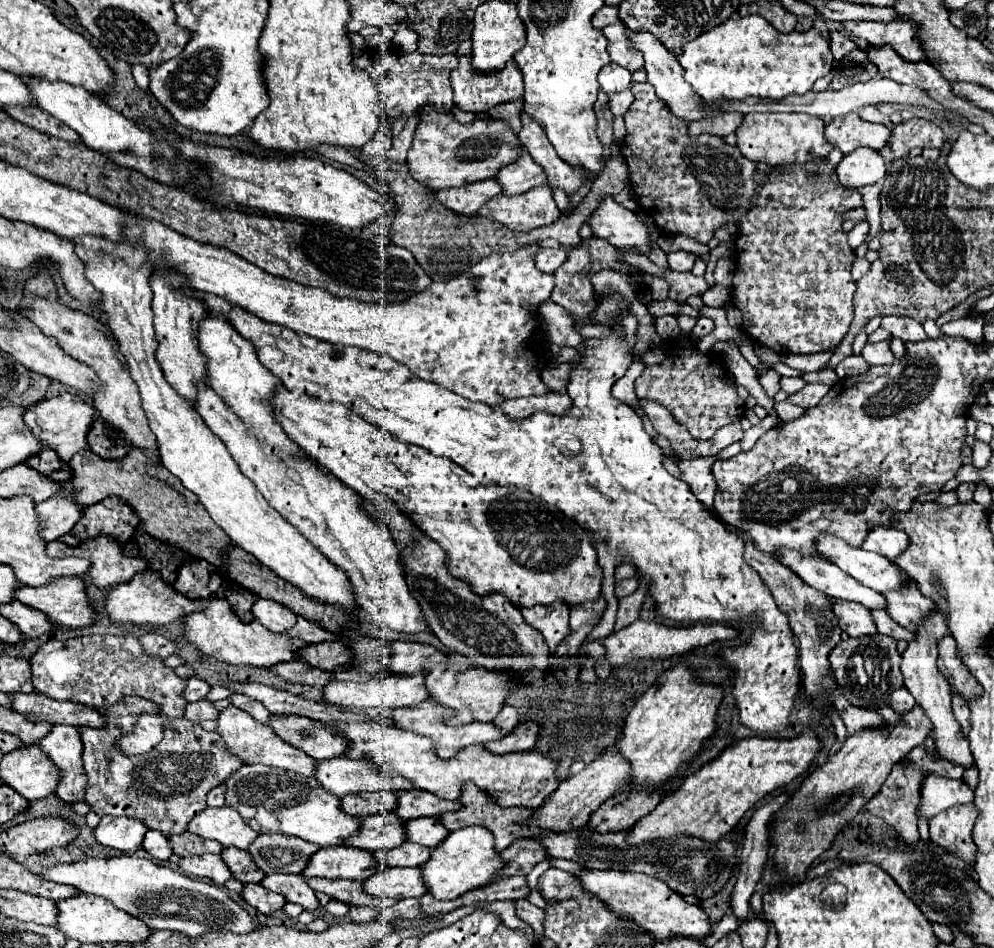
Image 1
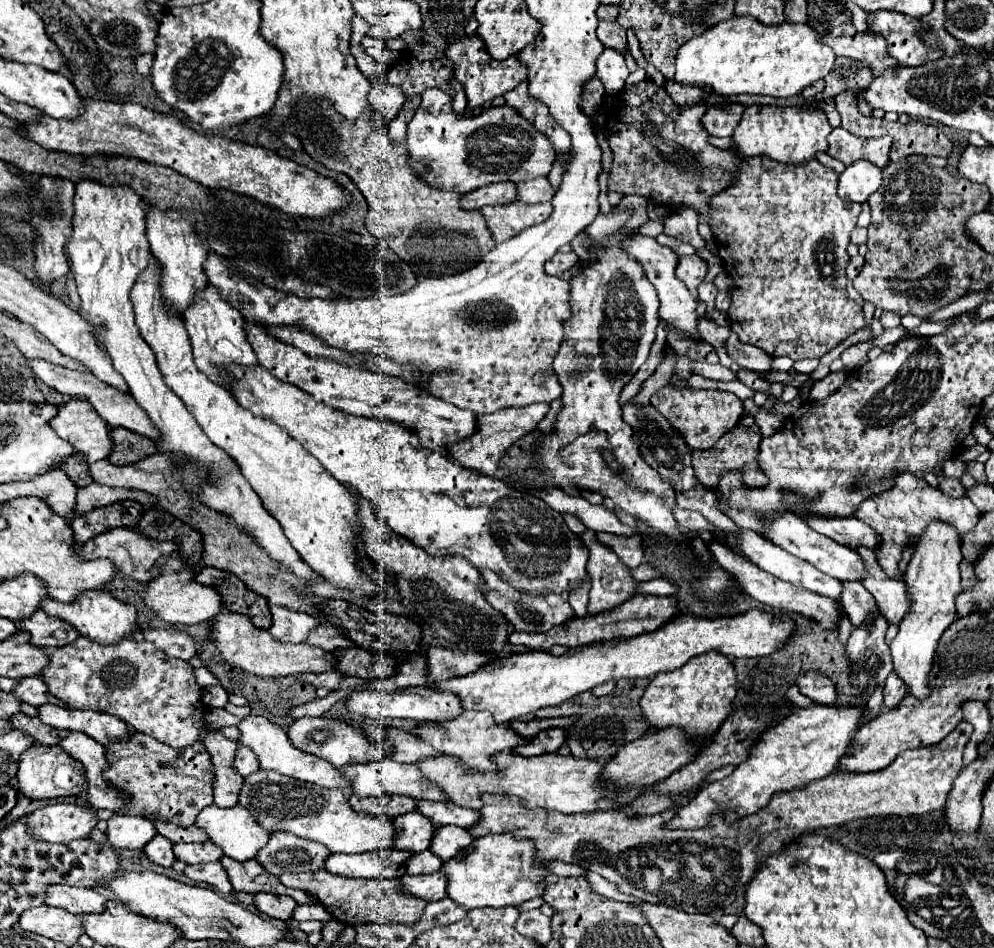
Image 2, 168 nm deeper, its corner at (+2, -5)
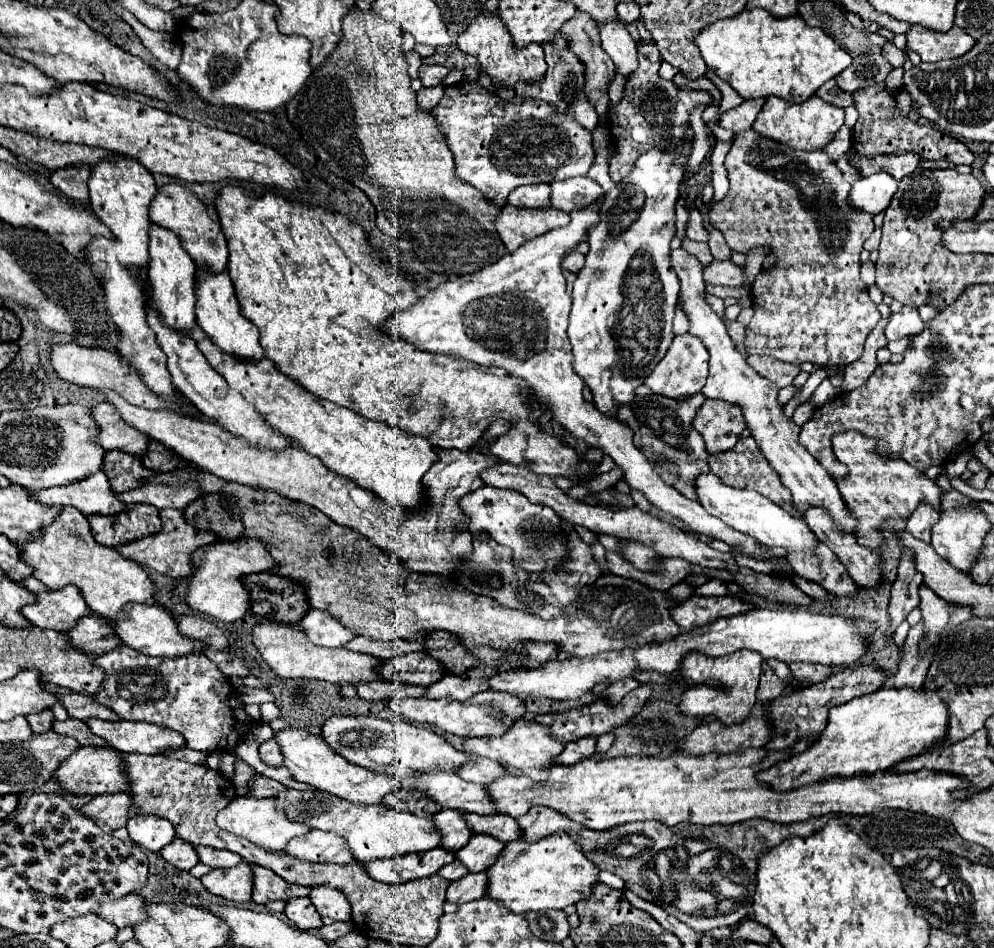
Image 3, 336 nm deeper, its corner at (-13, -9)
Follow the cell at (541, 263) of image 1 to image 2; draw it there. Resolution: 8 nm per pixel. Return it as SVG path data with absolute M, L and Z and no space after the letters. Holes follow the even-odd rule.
M570 251L570 253L556 253L556 255L544 265L544 269L546 269L546 273L550 273L550 275L564 275L568 269L574 267L576 261L578 261L578 255L576 255L574 251Z

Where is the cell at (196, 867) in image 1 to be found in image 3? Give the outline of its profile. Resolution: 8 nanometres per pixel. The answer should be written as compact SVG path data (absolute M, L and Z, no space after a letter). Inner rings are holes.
M241 861L231 869L213 869L211 873L201 877L201 883L209 893L225 897L229 901L237 901L237 903L251 901L253 873L251 873L251 865L245 861Z

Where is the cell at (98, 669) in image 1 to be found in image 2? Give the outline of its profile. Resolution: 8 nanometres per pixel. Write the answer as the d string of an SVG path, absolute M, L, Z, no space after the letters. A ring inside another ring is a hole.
M78 637L74 643L52 649L48 659L40 679L68 707L110 713L128 727L172 747L188 747L200 735L204 705L200 703L200 689L192 677L192 667L182 659L164 655L146 639L100 645Z

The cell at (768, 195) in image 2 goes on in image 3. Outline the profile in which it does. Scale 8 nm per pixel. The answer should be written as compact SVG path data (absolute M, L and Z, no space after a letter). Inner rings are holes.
M755 129L735 135L733 147L725 157L725 169L731 187L709 213L713 227L723 233L727 245L729 239L753 239L755 245L769 245L771 255L779 259L771 271L761 271L753 283L751 301L755 315L747 325L747 355L769 355L793 365L811 361L821 367L843 367L857 361L863 353L867 333L881 317L875 303L869 299L867 285L859 277L859 253L875 225L869 213L851 207L851 185L843 179L843 173L825 149L789 149L789 145L755 133Z

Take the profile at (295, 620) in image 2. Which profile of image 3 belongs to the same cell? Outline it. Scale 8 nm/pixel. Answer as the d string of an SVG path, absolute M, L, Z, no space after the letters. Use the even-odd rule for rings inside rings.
M309 609L303 617L303 631L307 637L321 647L345 647L351 639L355 639L355 631L335 621L327 611Z

